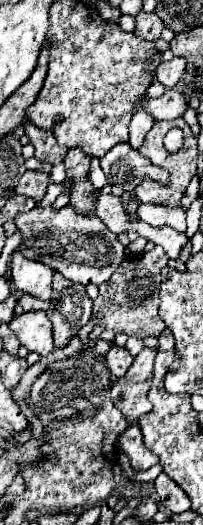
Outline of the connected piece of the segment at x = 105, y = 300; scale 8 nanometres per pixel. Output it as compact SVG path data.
M154 247L148 253L128 257L120 269L110 277L108 283L100 285L100 295L94 299L94 315L100 317L100 329L112 329L114 333L126 333L134 337L158 337L166 325L158 315L158 289L160 289L160 271L168 265L168 255L164 249Z

